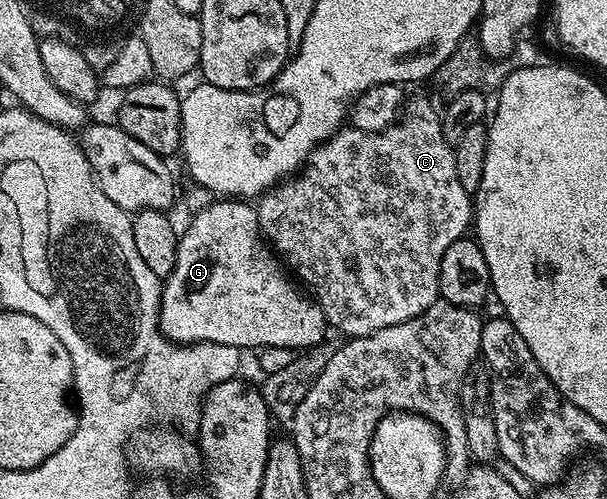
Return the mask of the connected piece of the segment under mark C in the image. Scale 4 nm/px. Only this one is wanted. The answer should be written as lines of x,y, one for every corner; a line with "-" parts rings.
414,98
405,103
404,113
395,125
380,132
364,132
353,128
336,131
322,145
317,146
307,158
305,166
297,176
291,176
266,191
257,199
256,209
258,223
266,241
280,255
281,261
295,275
299,274
308,285
314,286
313,297
322,306
327,323
340,333
350,338
368,336
372,332
380,332
380,328
388,328
392,324
404,324
404,320
412,320
427,310
433,302
439,301
438,285
440,284
440,260
447,248
455,240
463,237
472,226
472,195
460,184
460,176
456,176
456,160
454,147
444,140
442,120
439,111
426,98

